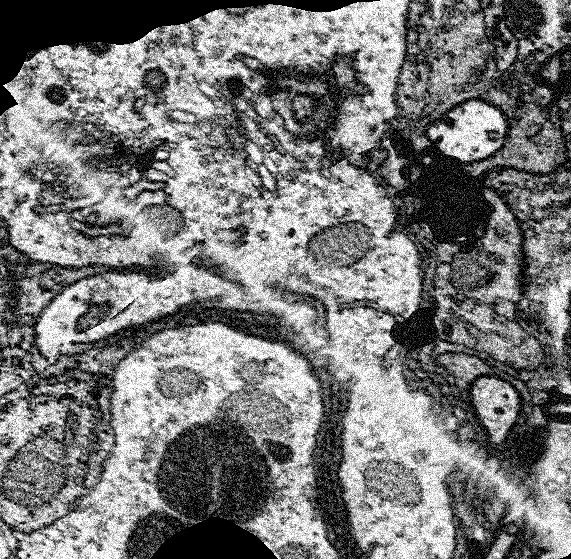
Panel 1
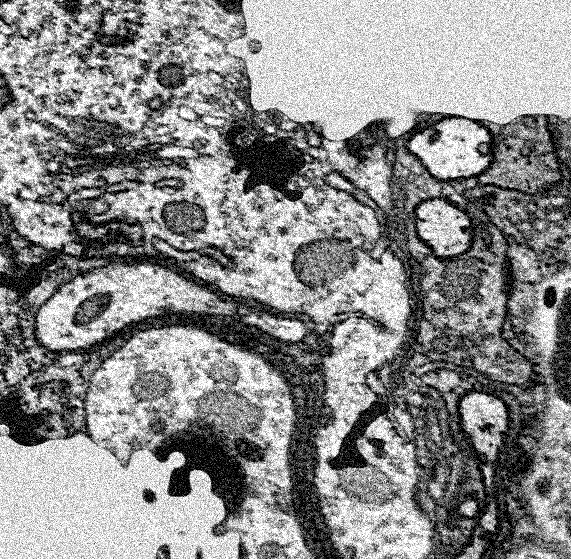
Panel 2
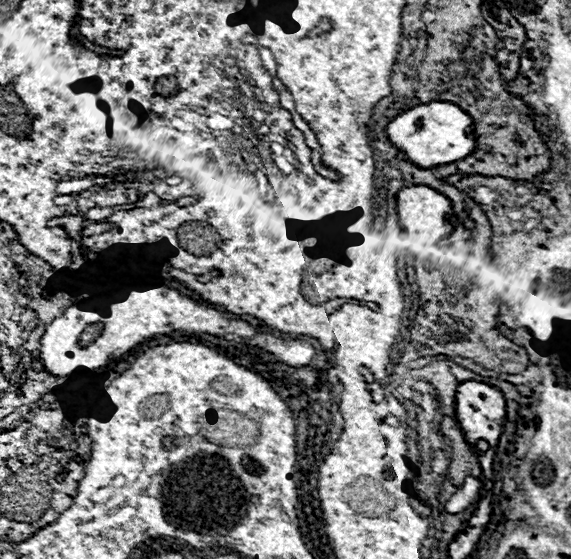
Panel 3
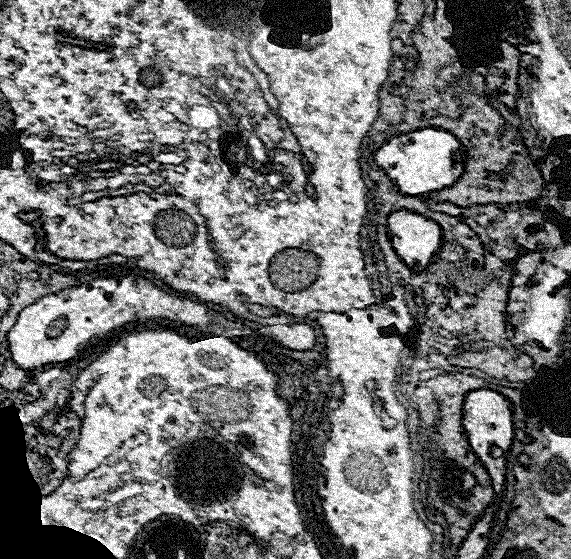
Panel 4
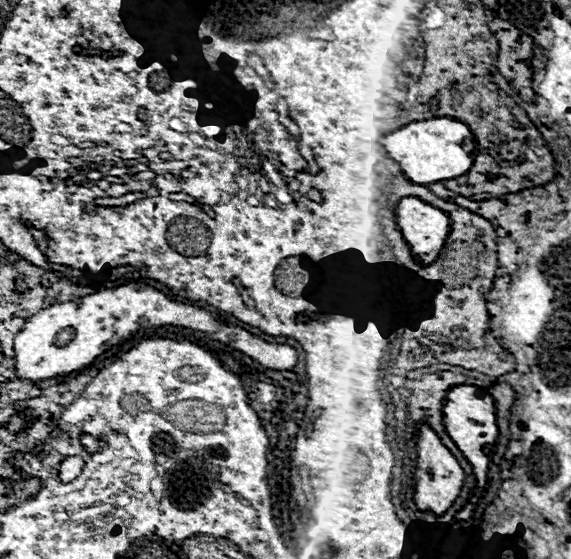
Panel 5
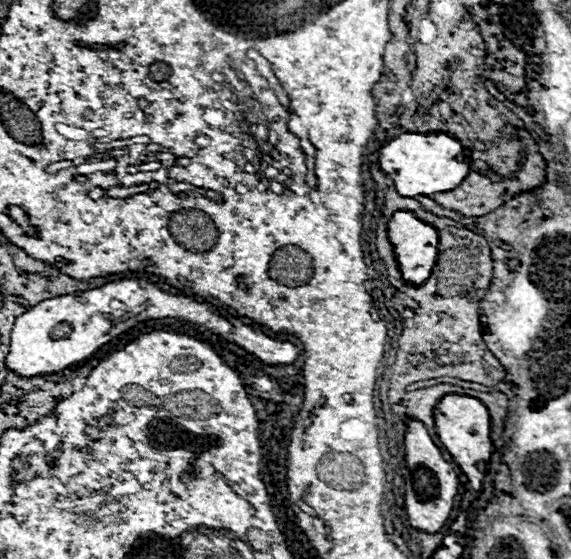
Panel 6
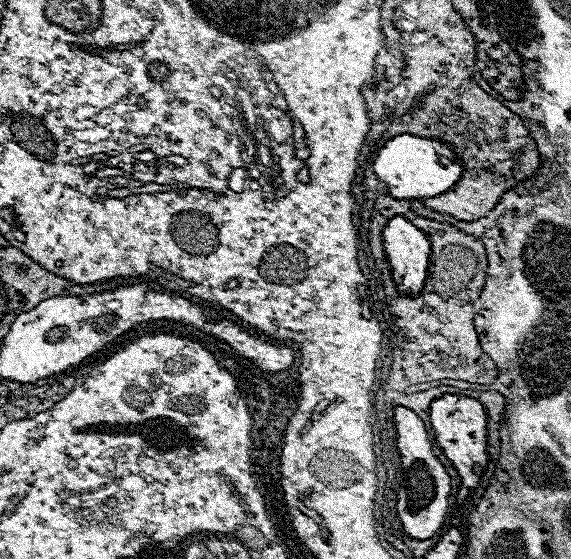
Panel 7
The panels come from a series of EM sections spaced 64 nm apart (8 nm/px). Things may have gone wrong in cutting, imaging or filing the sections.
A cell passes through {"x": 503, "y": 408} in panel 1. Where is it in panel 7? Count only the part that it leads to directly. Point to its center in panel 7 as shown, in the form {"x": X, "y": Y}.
{"x": 461, "y": 425}

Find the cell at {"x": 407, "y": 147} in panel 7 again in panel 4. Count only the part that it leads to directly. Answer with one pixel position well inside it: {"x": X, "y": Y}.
{"x": 422, "y": 162}

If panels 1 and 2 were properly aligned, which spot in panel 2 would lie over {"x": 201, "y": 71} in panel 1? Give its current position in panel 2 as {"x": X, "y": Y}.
{"x": 220, "y": 68}

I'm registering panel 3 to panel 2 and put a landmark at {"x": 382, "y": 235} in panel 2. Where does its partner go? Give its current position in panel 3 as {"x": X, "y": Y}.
{"x": 370, "y": 220}

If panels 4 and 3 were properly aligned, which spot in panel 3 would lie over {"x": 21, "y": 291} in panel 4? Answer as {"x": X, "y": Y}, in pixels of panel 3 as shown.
{"x": 46, "y": 304}

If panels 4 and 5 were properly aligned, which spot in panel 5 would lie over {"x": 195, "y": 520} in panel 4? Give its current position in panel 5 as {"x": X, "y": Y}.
{"x": 179, "y": 535}

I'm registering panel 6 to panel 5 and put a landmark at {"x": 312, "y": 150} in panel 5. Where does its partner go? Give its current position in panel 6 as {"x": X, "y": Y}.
{"x": 314, "y": 140}

